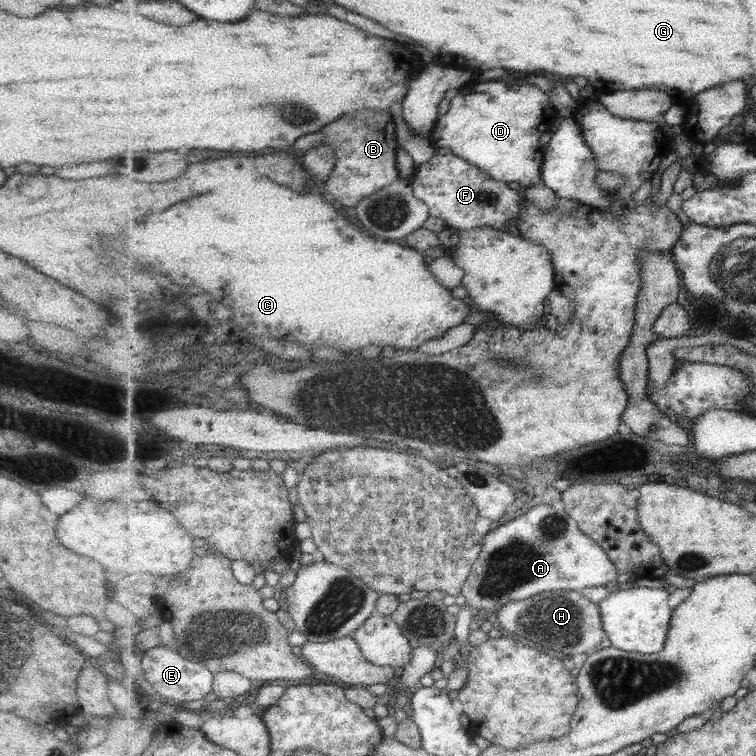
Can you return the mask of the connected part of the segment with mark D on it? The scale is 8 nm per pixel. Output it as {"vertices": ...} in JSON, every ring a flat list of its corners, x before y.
{"vertices":[[498,80,476,81,468,88,451,94,451,107,440,116,430,138,437,148,450,148,453,154,478,166,495,180,517,182,529,187,542,180,546,145,541,145,541,136,552,130,553,121,558,116,559,112,552,105,549,94,535,85,507,85]]}

